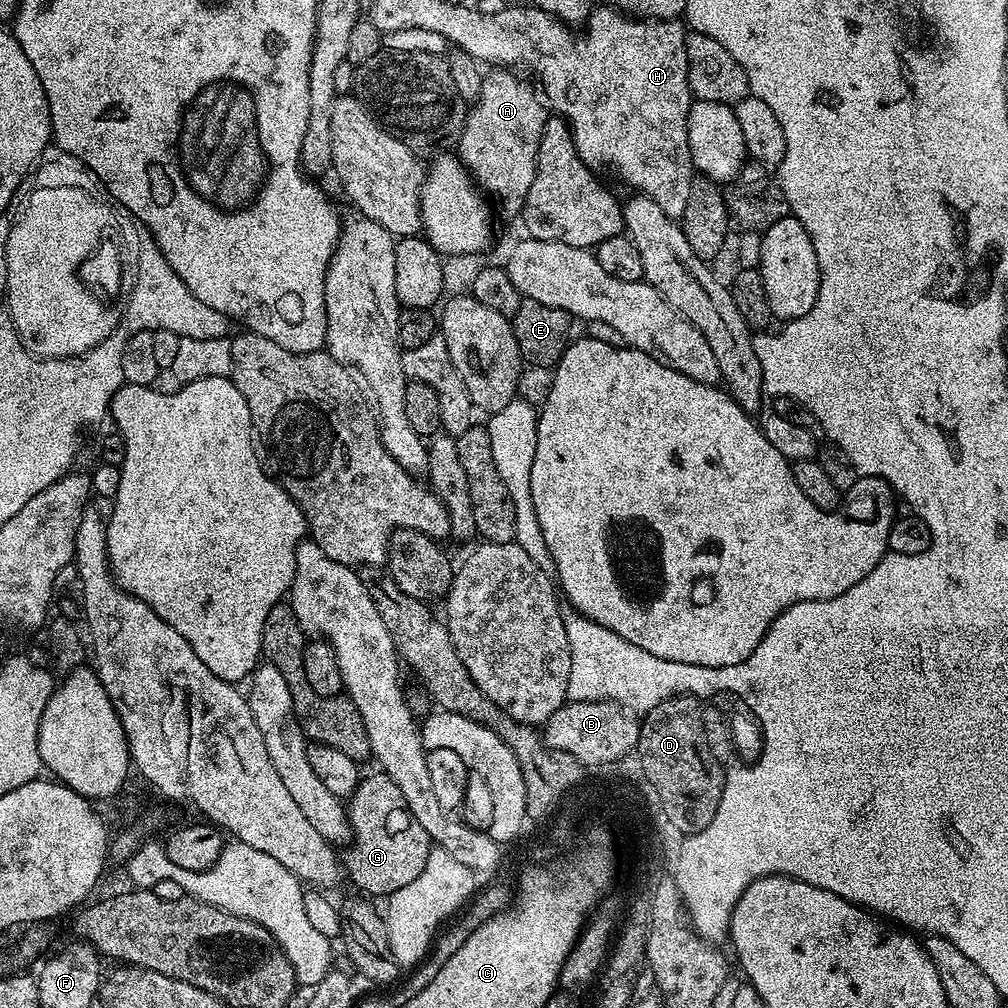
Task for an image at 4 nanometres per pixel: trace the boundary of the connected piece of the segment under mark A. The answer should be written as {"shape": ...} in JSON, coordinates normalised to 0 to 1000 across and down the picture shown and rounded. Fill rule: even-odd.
{"shape":[[[511,70],[485,71],[477,81],[477,92],[463,108],[454,140],[454,154],[468,179],[484,194],[492,194],[493,204],[502,213],[515,215],[520,208],[526,181],[530,181],[534,145],[546,111],[541,100],[535,94],[532,96],[527,85],[515,79]]]}

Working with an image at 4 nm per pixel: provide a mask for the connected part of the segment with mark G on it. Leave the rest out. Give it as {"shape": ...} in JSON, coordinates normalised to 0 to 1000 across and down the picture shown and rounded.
{"shape":[[[383,768],[376,769],[362,769],[344,795],[343,807],[349,842],[339,849],[339,861],[344,872],[345,869],[349,872],[350,879],[361,884],[358,886],[369,891],[374,891],[373,889],[384,891],[389,888],[391,883],[399,883],[399,879],[411,875],[411,871],[415,871],[415,867],[419,867],[427,844],[427,836],[425,837],[427,825],[411,813],[397,781]]]}

